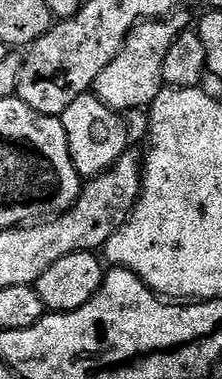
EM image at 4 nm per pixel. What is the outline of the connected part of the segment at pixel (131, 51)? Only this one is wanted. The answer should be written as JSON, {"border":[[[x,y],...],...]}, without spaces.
{"border":[[[176,18],[145,20],[137,24],[114,62],[110,62],[110,66],[98,74],[92,87],[93,95],[118,113],[149,107],[165,87],[162,62],[166,62],[166,54],[180,37],[181,31],[182,25]]]}

